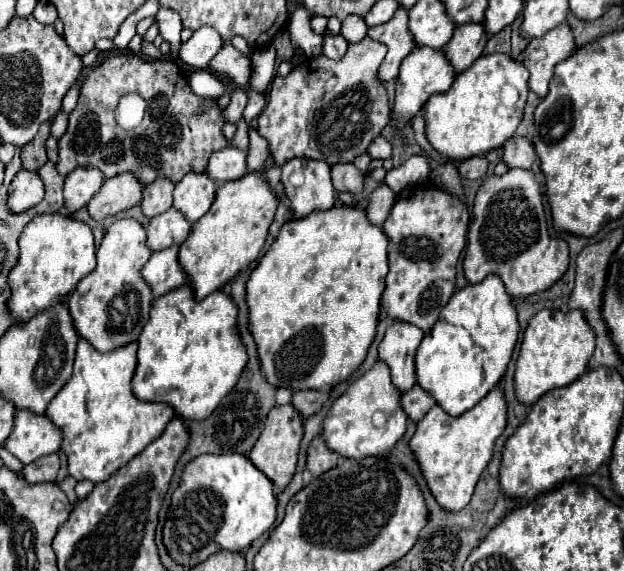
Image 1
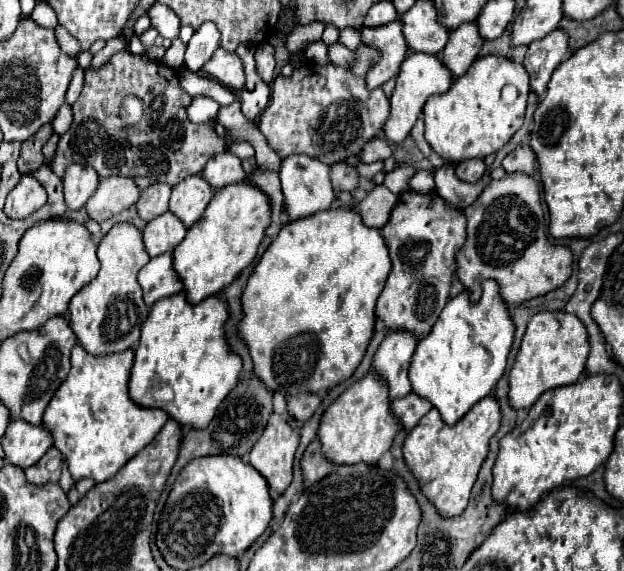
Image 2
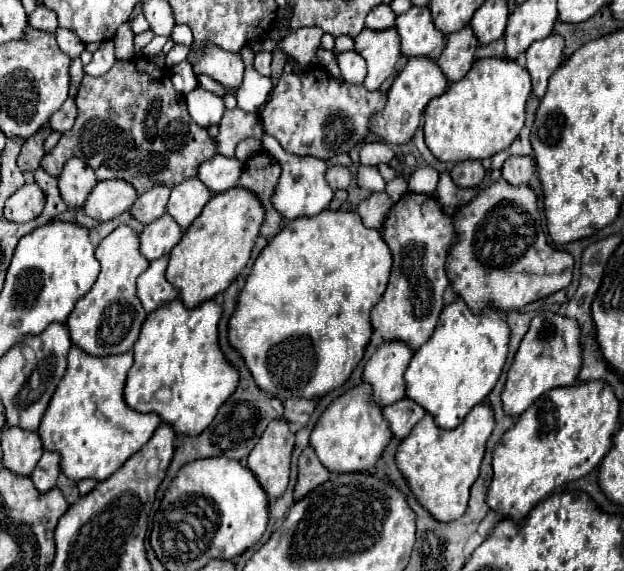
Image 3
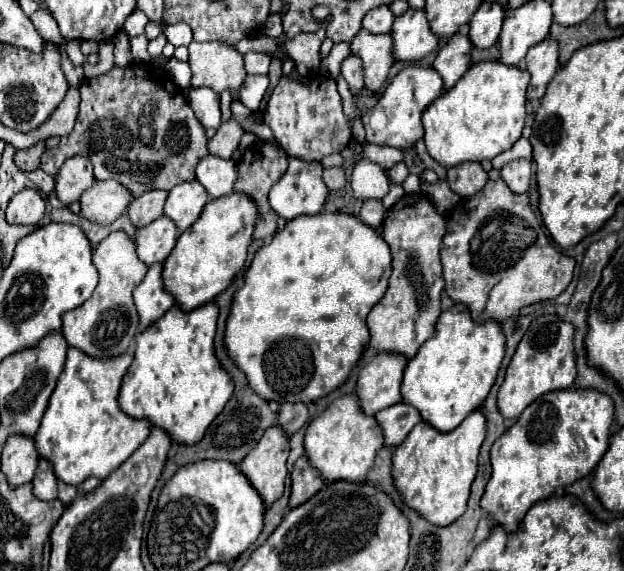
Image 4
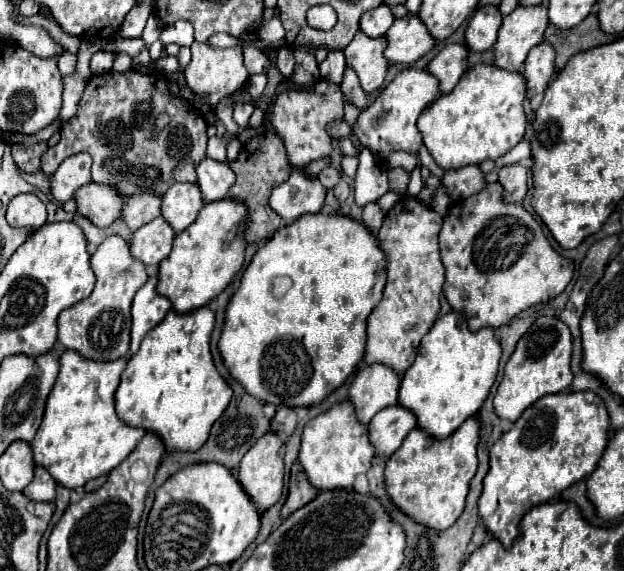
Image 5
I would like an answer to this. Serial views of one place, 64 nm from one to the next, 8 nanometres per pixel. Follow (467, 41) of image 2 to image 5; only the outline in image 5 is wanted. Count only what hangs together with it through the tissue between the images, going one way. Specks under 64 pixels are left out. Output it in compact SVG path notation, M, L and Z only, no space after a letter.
M450 44L438 52L438 56L428 64L428 72L432 72L440 80L440 92L448 94L460 80L460 76L468 70L468 46L466 44Z

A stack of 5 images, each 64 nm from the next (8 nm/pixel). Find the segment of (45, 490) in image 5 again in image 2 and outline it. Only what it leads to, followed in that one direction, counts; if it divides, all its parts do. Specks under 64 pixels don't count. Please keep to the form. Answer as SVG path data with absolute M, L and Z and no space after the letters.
M50 448L34 466L24 470L26 480L32 484L46 484L46 482L58 482L62 468L62 454L56 448Z

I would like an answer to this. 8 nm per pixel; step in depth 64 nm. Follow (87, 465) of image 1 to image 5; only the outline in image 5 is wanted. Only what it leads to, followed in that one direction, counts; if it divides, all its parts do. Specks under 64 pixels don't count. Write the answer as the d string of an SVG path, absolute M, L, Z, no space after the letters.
M74 350L60 356L60 372L48 396L44 420L32 440L34 462L44 466L52 478L66 488L82 488L88 480L110 474L142 440L144 428L122 422L114 410L114 392L128 358L112 362L88 360Z

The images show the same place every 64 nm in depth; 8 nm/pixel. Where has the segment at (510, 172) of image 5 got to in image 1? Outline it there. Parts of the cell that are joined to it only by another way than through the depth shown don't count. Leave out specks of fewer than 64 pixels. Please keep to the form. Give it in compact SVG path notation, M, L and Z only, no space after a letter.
M512 136L504 142L504 162L508 168L530 168L536 158L536 150L526 136Z

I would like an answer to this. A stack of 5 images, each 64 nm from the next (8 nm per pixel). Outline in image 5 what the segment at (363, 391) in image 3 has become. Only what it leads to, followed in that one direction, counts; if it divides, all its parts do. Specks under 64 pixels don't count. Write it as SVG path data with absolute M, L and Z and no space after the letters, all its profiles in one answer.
M348 400L334 404L330 410L312 418L304 426L298 460L304 466L308 480L320 490L350 488L358 474L366 474L370 470L372 458L374 446L368 440L368 424L360 424L356 412L352 410L352 402Z

